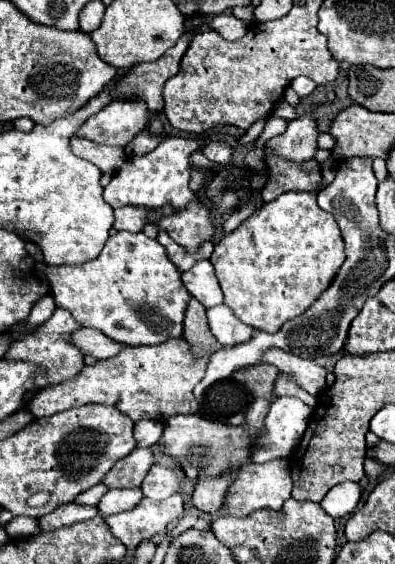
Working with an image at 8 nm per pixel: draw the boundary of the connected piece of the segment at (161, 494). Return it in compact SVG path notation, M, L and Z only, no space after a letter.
M154 465L148 471L148 475L146 475L140 489L142 489L144 497L166 499L166 497L170 497L170 495L174 495L178 491L178 477L170 469Z

